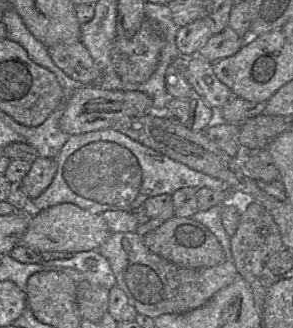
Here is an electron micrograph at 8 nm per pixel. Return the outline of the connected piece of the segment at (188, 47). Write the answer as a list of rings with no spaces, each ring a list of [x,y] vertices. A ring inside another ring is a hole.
[[[209,17],[179,27],[175,38],[179,54],[183,57],[196,55],[212,35],[212,22]]]

